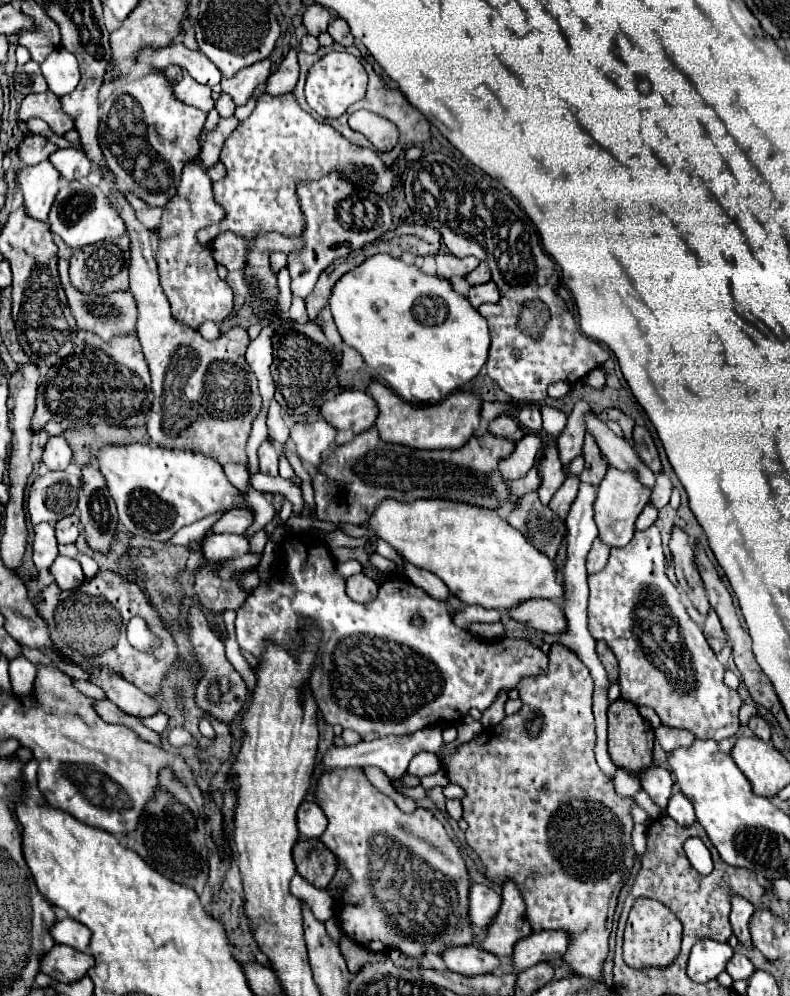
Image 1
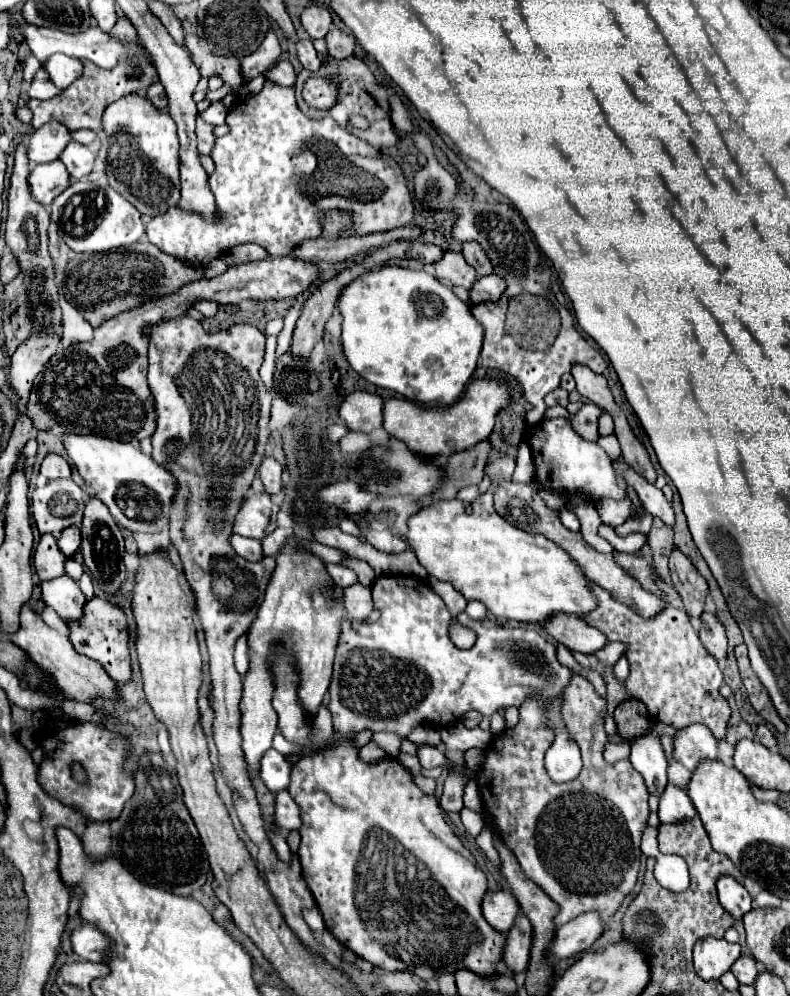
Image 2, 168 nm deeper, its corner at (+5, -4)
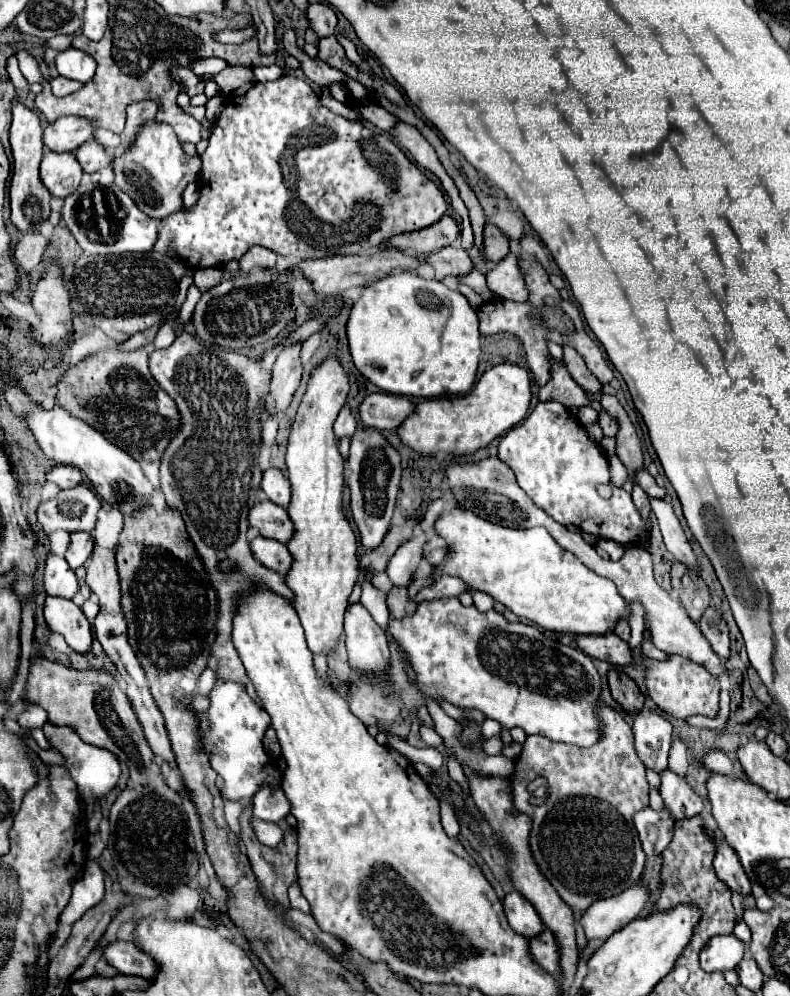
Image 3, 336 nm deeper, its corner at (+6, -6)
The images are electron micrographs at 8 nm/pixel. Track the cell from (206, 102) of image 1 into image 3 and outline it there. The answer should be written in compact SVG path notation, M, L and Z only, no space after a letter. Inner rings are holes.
M141 100L141 102L133 102L131 106L127 106L127 124L121 134L123 148L131 146L141 126L155 118L155 112L157 112L157 104L153 100Z

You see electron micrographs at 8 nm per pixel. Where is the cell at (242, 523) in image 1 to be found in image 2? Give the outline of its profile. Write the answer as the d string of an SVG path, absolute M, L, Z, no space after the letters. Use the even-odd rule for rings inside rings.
M248 492L240 516L236 516L236 524L232 524L232 532L246 536L246 538L258 538L262 540L276 528L276 514L278 504L272 502L270 494L256 494Z

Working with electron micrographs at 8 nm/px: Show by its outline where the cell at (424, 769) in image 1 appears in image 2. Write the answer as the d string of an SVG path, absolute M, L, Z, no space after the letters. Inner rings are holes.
M420 746L418 748L418 760L422 768L436 768L436 766L445 766L451 768L452 763L449 759L434 746Z

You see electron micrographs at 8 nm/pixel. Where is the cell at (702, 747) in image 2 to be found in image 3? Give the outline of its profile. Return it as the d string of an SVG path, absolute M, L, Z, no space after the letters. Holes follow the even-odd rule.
M709 750L705 756L703 756L703 764L713 770L713 772L719 772L719 774L727 774L727 776L733 776L733 762L727 758L725 752L721 750Z

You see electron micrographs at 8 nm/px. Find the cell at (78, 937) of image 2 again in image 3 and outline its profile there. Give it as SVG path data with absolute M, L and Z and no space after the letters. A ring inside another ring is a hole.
M113 942L103 950L107 962L115 966L121 974L135 974L143 978L153 978L159 972L159 966L151 956L147 956L133 942Z

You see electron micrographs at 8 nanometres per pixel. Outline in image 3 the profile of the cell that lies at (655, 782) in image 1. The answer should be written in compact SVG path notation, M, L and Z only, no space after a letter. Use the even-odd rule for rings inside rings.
M641 710L635 714L633 734L635 748L643 764L655 772L663 772L667 768L667 754L671 748L671 722L657 710Z

